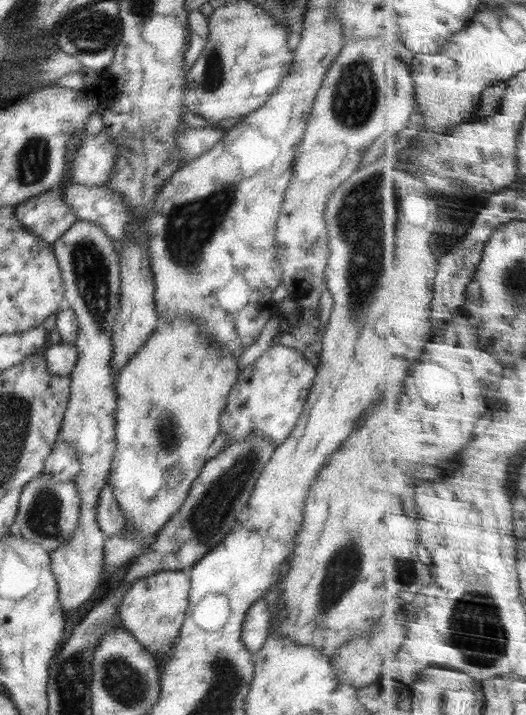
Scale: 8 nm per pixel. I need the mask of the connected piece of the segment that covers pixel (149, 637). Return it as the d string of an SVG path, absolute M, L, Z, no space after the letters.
M159 570L137 578L122 597L119 606L120 626L132 633L152 654L167 652L168 656L185 619L190 587L191 579L182 570Z

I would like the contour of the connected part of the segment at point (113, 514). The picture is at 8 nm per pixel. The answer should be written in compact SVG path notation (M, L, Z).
M106 484L106 488L102 488L98 496L96 514L98 526L107 536L127 531L127 520L109 484Z

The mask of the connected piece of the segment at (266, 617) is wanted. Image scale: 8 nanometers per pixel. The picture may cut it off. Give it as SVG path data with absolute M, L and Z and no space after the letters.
M260 597L247 610L241 640L246 648L254 656L266 639L269 637L269 626L271 625L271 612L266 599Z

